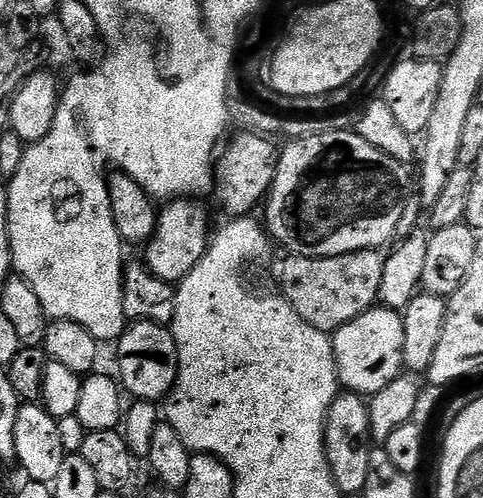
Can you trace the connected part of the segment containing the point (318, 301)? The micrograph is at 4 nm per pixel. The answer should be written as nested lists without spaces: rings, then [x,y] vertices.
[[[361,249],[333,257],[305,257],[287,253],[282,257],[278,290],[297,317],[301,317],[301,321],[309,321],[313,329],[334,333],[379,303],[381,277],[385,274],[387,260],[382,250]]]

